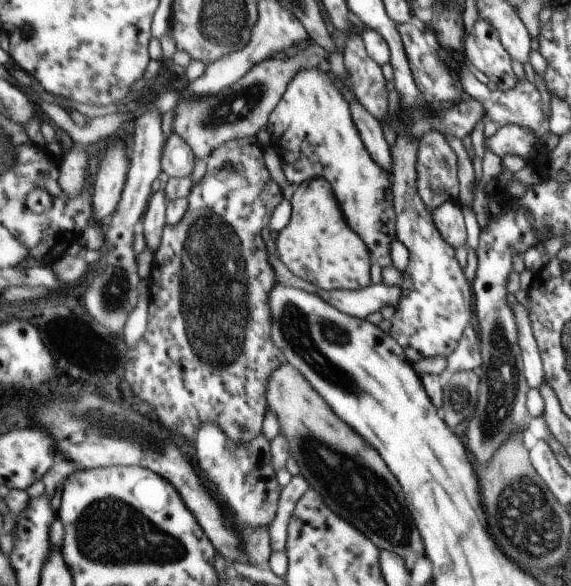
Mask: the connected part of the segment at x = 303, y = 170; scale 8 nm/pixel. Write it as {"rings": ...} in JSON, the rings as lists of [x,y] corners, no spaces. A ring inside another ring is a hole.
{"rings":[[[318,69],[303,70],[272,113],[267,131],[271,133],[272,147],[282,161],[287,179],[296,185],[316,178],[330,181],[348,223],[352,221],[356,233],[364,239],[372,263],[383,269],[392,268],[390,245],[396,240],[392,176],[368,152],[350,102],[335,85],[332,74]]]}

